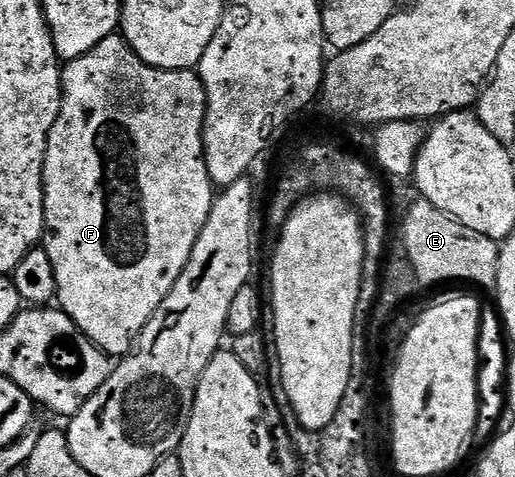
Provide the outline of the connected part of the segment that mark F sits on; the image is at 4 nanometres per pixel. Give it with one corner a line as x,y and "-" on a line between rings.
122,33
111,34
97,48
85,52
85,56
70,59
62,67
61,85
63,99
53,132
49,132
49,144
45,152
43,169
43,195
45,196
45,249
49,260
53,260
53,272
57,276
57,306
75,321
85,337
107,354
126,356
132,353
140,334
149,320
161,308
165,296
177,284
185,264
191,258
193,244
209,216
217,197
216,187
209,176
207,160
203,155
203,125
207,112
207,92
195,70
162,70
153,68
137,56

